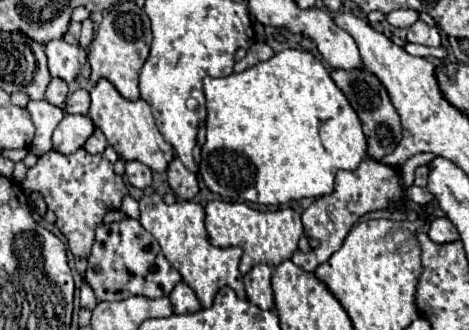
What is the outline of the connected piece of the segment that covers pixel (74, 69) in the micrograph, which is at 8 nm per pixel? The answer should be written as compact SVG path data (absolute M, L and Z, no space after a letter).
M63 39L49 41L45 45L45 53L49 59L51 77L61 77L63 81L71 83L85 65L85 49L79 45L69 45Z

